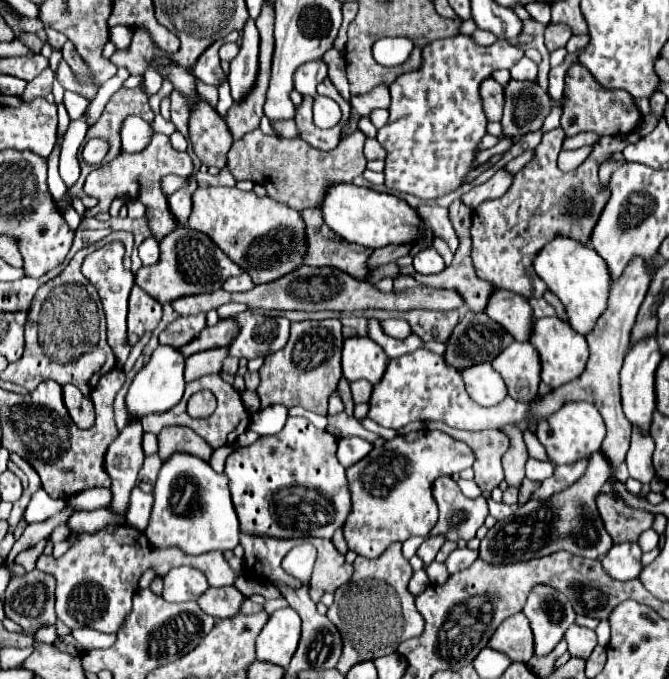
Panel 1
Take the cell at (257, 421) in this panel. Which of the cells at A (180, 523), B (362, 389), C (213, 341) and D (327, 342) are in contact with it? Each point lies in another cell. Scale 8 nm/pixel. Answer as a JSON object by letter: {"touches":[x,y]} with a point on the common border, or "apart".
{"A":"apart","B":"apart","C":"apart","D":{"touches":[274,405]}}

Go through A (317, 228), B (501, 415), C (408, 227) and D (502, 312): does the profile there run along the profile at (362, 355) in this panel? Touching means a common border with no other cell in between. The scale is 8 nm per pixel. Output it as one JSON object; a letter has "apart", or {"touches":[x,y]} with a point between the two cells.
{"A":"apart","B":{"touches":[383,373]},"C":"apart","D":"apart"}

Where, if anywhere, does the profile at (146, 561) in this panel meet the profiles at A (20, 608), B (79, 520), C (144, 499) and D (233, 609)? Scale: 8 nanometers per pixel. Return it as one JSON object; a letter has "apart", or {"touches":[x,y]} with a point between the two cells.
{"A":{"touches":[55,589]},"B":{"touches":[101,529]},"C":{"touches":[133,527]},"D":{"touches":[222,586]}}

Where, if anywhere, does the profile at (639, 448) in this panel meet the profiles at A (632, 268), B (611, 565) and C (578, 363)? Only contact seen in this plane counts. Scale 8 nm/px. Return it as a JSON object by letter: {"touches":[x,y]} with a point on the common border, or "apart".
{"A":{"touches":[629,445]},"B":"apart","C":"apart"}

